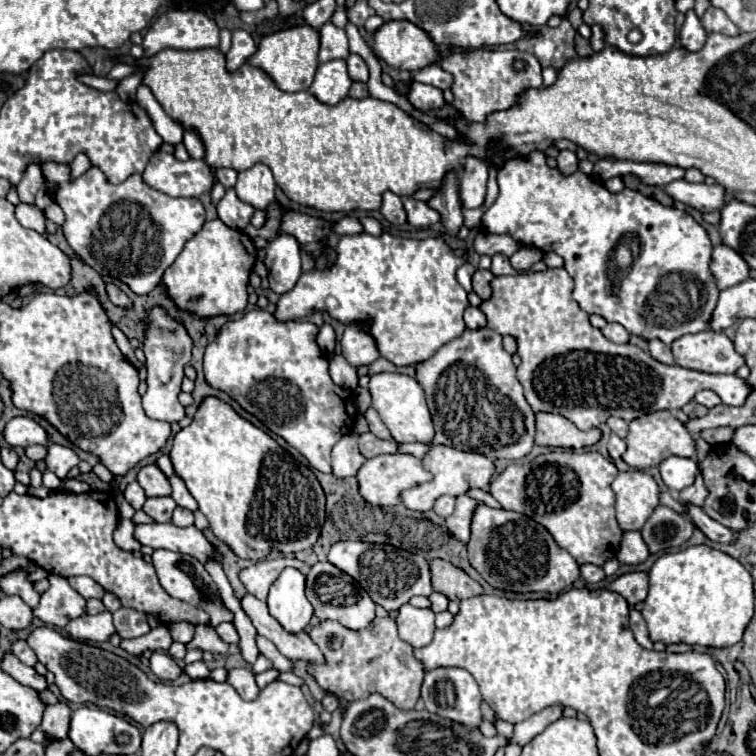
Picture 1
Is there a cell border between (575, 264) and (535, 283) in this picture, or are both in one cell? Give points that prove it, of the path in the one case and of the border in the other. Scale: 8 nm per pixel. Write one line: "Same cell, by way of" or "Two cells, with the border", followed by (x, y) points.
Two cells, with the border (564, 268), (574, 281), (572, 296), (579, 304), (579, 307), (590, 316)

